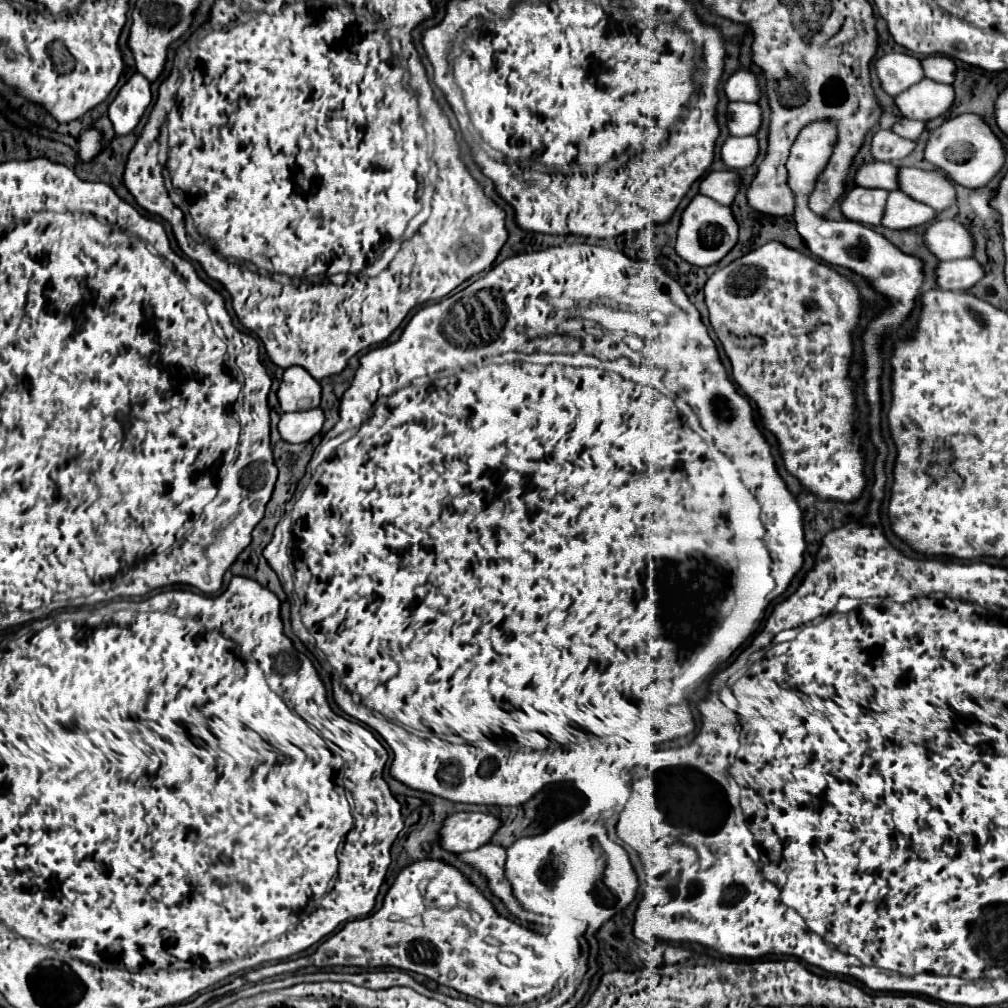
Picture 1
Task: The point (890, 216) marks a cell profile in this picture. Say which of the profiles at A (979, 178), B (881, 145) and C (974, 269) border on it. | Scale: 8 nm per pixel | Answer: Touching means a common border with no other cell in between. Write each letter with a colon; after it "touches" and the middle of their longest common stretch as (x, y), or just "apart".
A: apart
B: apart
C: apart

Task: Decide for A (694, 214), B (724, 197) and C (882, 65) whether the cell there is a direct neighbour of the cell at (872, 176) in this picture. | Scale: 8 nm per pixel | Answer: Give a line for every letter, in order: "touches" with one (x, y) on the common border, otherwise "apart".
A: apart
B: apart
C: apart

